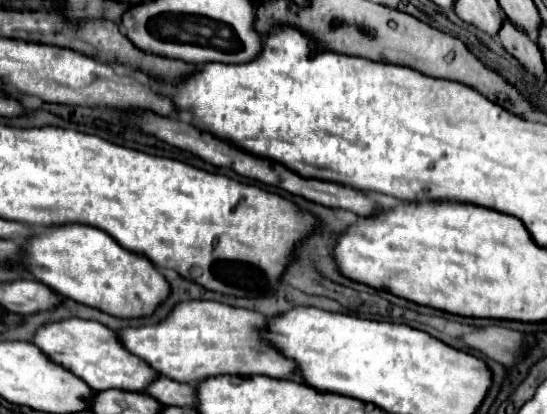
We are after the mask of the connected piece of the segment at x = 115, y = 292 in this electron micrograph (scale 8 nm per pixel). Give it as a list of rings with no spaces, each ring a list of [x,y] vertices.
[[[76,223],[50,227],[28,239],[24,249],[26,265],[38,281],[66,299],[100,309],[112,317],[150,317],[170,295],[170,283],[148,257],[124,249],[96,227]]]

